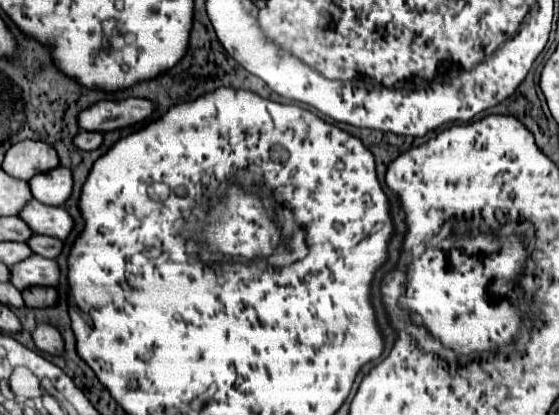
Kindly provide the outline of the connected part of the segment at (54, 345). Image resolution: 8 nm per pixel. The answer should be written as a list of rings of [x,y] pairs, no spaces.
[[[37,324],[31,338],[33,338],[35,346],[43,352],[49,352],[49,354],[61,354],[63,352],[61,334],[57,328],[53,328],[49,324]]]

